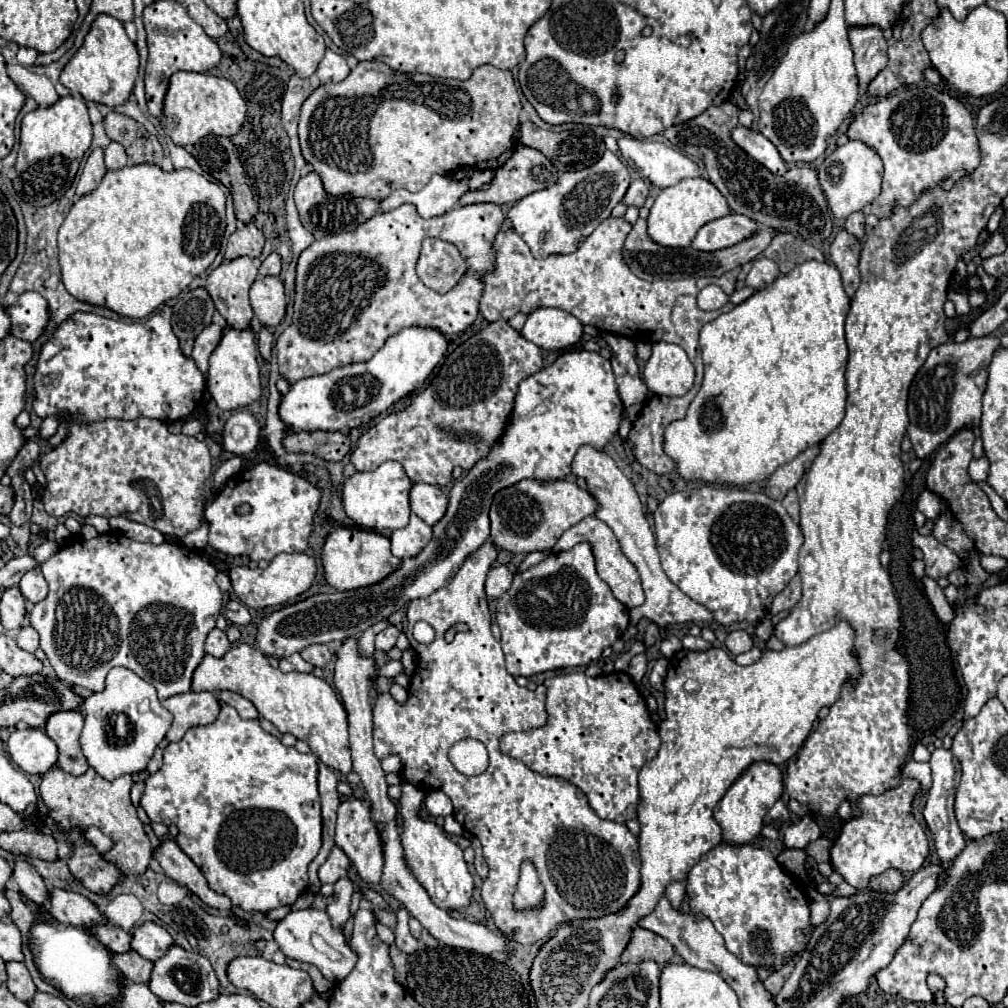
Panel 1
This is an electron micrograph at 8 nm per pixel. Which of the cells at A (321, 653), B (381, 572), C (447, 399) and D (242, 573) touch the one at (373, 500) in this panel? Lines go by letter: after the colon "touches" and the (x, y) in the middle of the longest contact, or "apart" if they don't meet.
A: apart
B: touches (370, 529)
C: touches (391, 460)
D: apart

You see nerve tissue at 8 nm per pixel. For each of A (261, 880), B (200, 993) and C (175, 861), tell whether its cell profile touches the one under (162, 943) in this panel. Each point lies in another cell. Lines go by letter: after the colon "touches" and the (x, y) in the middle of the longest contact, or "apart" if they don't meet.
A: apart
B: touches (165, 954)
C: apart

